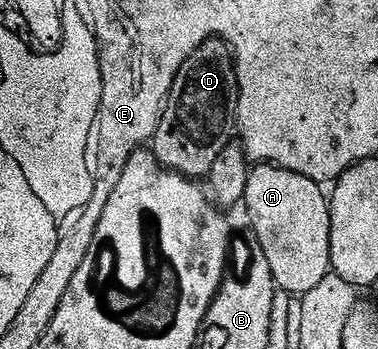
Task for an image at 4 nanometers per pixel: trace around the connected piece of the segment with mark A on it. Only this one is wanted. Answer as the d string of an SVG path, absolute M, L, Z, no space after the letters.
M261 163L250 170L242 199L243 207L247 209L247 219L259 243L258 250L269 261L277 287L282 292L297 297L315 289L331 271L329 206L328 198L326 194L323 195L321 189L322 186L318 182L307 176Z

